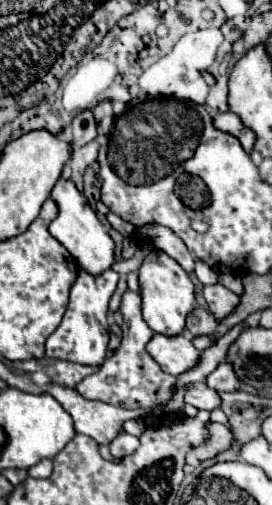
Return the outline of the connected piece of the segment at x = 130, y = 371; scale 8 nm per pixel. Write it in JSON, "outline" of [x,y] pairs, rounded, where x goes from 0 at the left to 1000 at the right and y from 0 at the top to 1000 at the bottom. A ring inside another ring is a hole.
{"outline":[[[467,574],[452,582],[445,598],[445,622],[452,622],[452,673],[430,689],[423,705],[393,709],[386,721],[335,745],[320,745],[276,772],[313,784],[320,792],[371,792],[415,804],[452,804],[460,812],[489,808],[577,808],[614,800],[643,780],[651,749],[629,741],[607,741],[592,725],[540,701],[533,685],[563,669],[563,653],[533,642],[518,626],[518,586],[511,578]]]}

